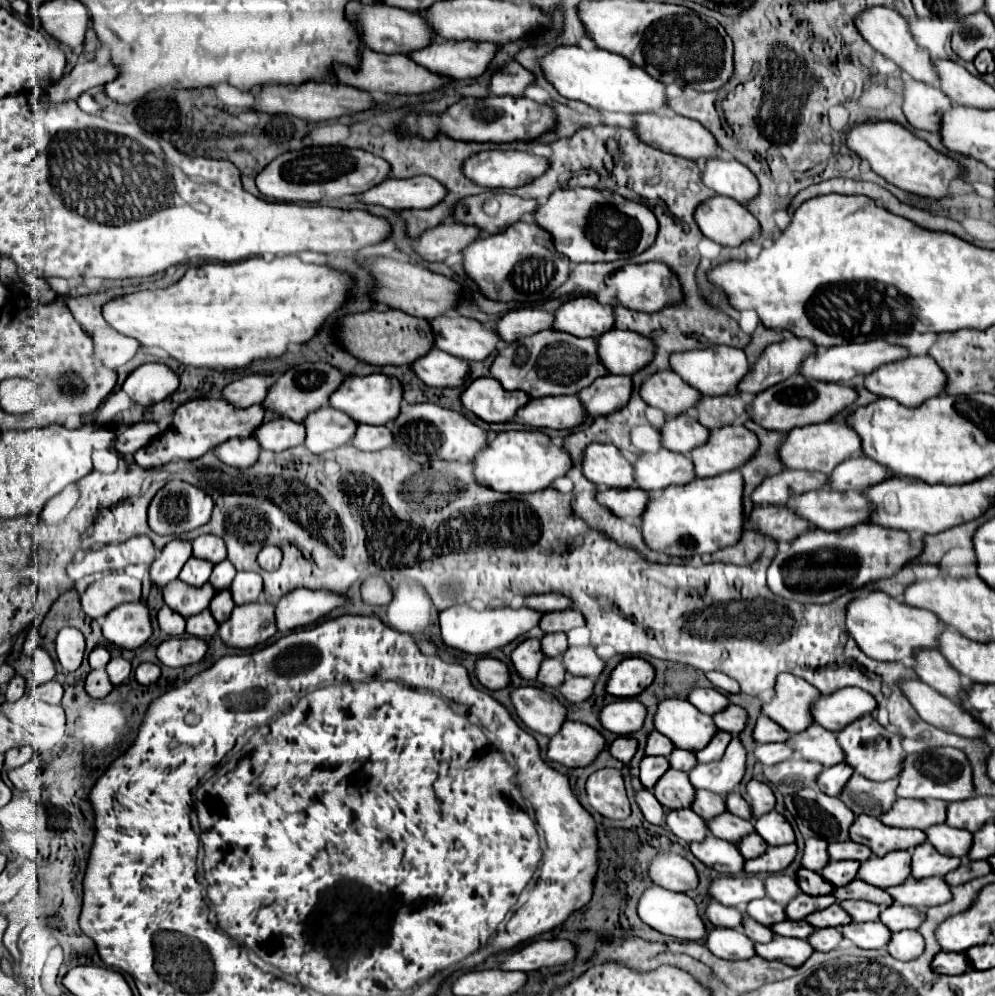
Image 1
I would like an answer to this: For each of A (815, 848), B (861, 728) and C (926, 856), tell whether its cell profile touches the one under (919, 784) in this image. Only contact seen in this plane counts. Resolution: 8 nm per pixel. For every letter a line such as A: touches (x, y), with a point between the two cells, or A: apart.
A: apart
B: touches (900, 766)
C: apart

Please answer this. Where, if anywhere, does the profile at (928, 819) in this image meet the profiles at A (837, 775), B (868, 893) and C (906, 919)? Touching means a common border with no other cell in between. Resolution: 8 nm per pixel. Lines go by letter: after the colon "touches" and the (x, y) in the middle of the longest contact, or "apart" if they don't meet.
A: apart
B: apart
C: apart

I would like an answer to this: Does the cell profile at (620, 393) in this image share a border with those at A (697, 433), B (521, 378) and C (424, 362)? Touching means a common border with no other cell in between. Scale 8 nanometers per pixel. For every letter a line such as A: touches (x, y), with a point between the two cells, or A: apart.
A: apart
B: touches (592, 382)
C: apart

